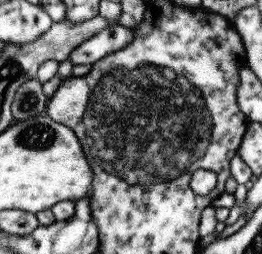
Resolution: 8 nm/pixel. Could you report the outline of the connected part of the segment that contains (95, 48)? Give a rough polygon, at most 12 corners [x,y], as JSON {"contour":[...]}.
{"contour":[[110,25],[85,38],[66,61],[92,66],[124,48],[132,31]]}

